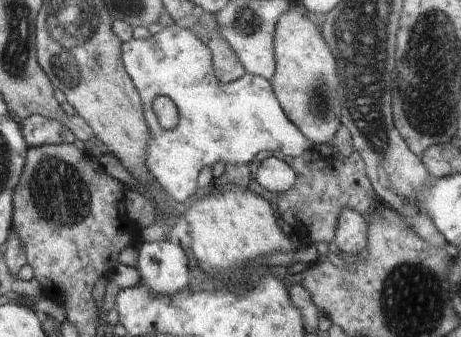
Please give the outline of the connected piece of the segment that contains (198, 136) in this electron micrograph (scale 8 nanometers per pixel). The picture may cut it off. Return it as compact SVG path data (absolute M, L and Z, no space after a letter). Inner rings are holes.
M170 25L150 39L133 37L123 42L122 51L123 65L136 89L144 93L144 105L148 105L148 125L152 125L154 139L147 165L159 186L176 202L184 203L190 195L199 192L198 173L214 163L249 164L264 150L280 150L290 157L302 157L312 150L307 136L280 109L271 81L251 73L232 83L218 81L211 48L192 30ZM156 95L172 97L176 103L180 121L174 131L162 131L158 125L150 109Z

